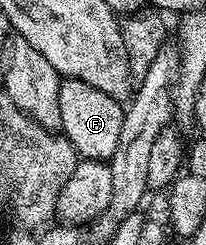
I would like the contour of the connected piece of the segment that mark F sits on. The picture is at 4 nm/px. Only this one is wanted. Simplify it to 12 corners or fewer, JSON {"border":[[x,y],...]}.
{"border":[[61,80],[60,129],[81,158],[108,161],[125,106]]}

